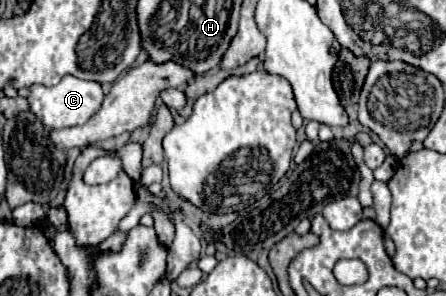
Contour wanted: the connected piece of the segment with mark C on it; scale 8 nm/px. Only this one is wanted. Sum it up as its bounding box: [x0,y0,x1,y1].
[29,76,103,130]

